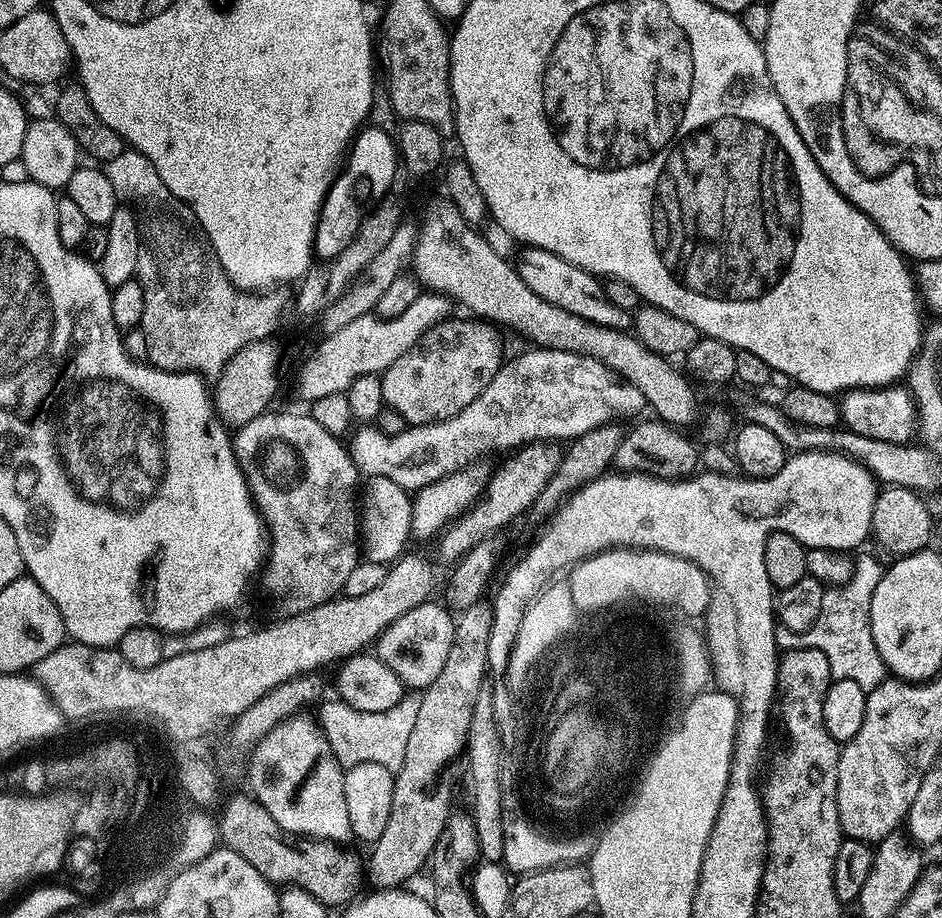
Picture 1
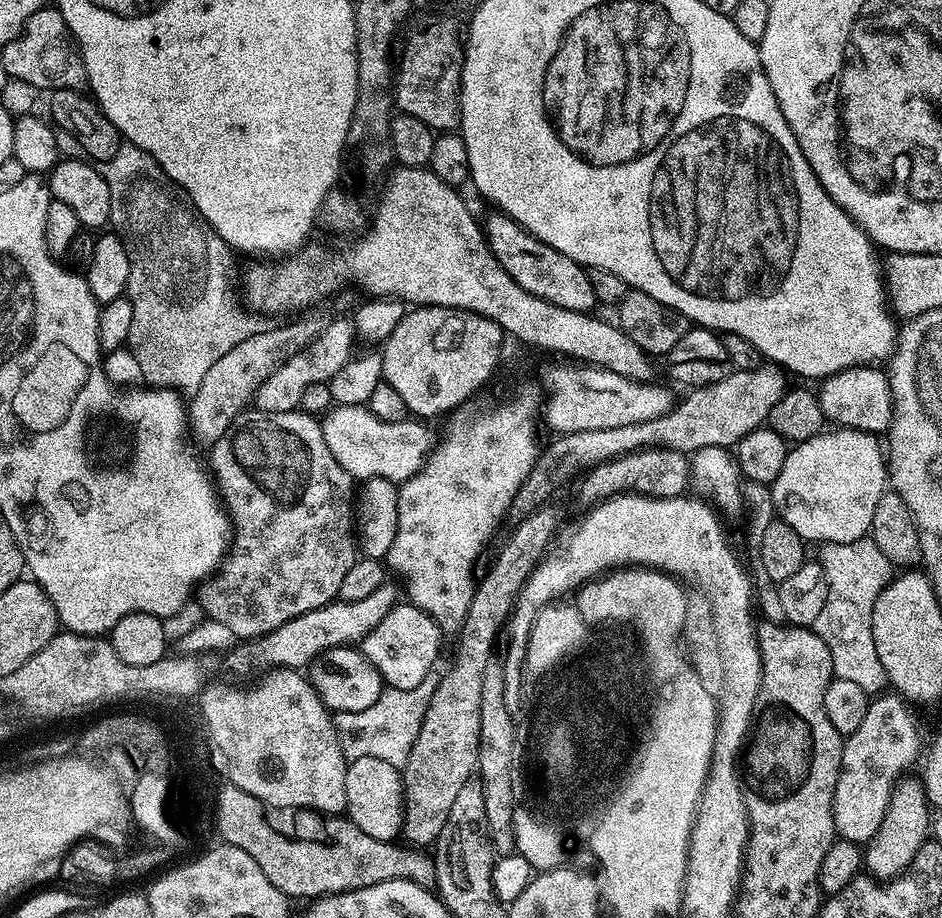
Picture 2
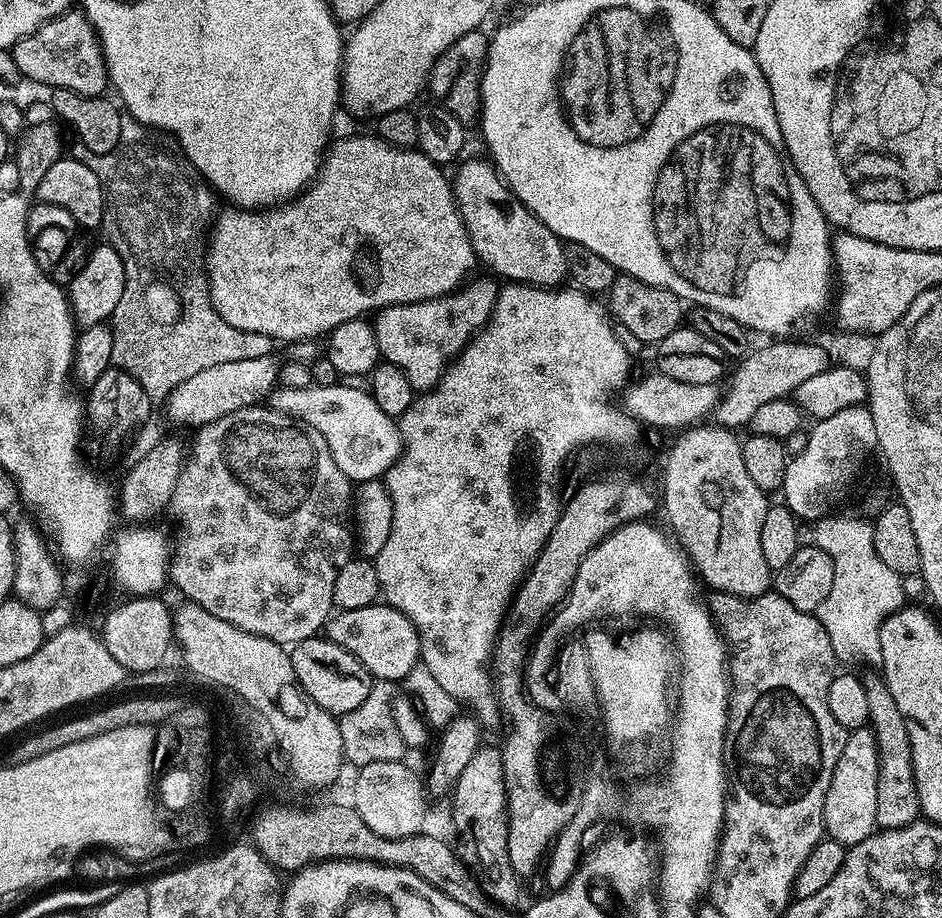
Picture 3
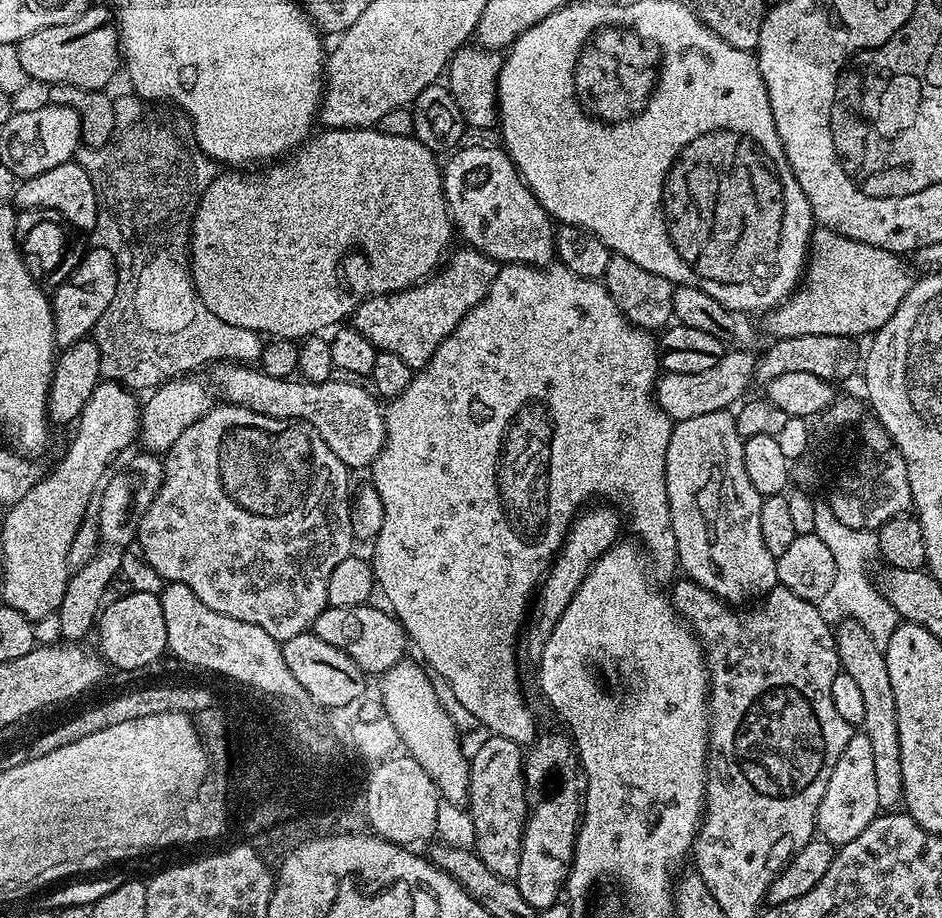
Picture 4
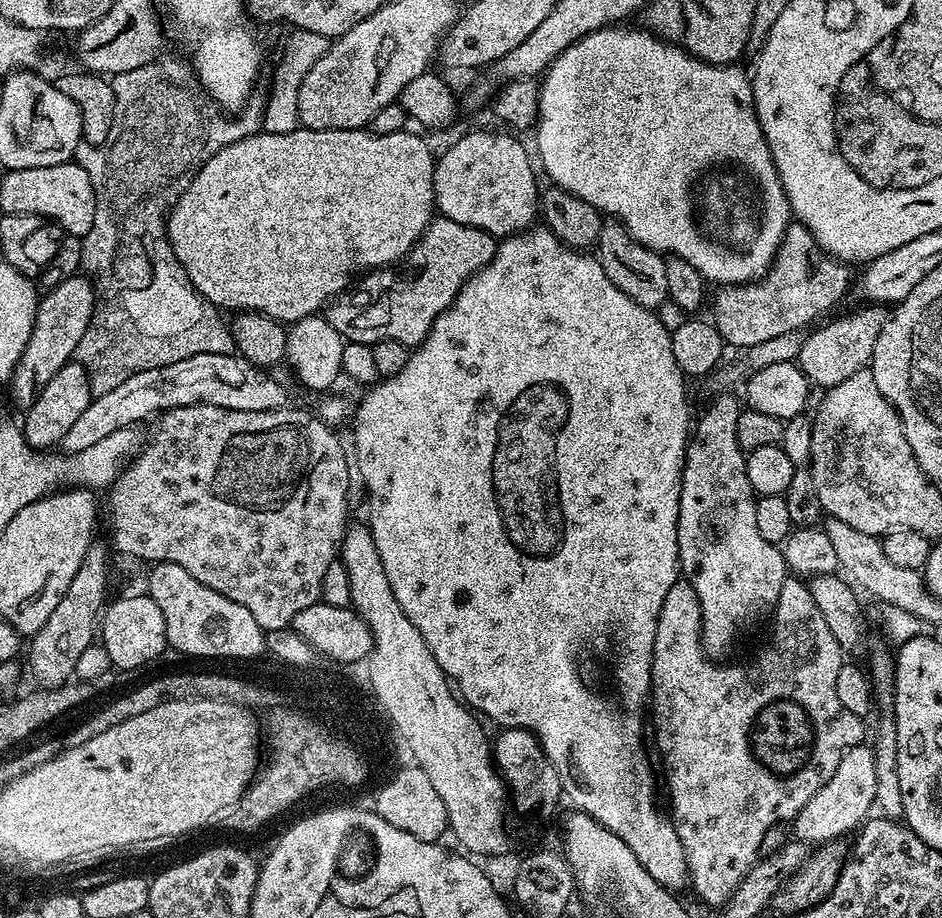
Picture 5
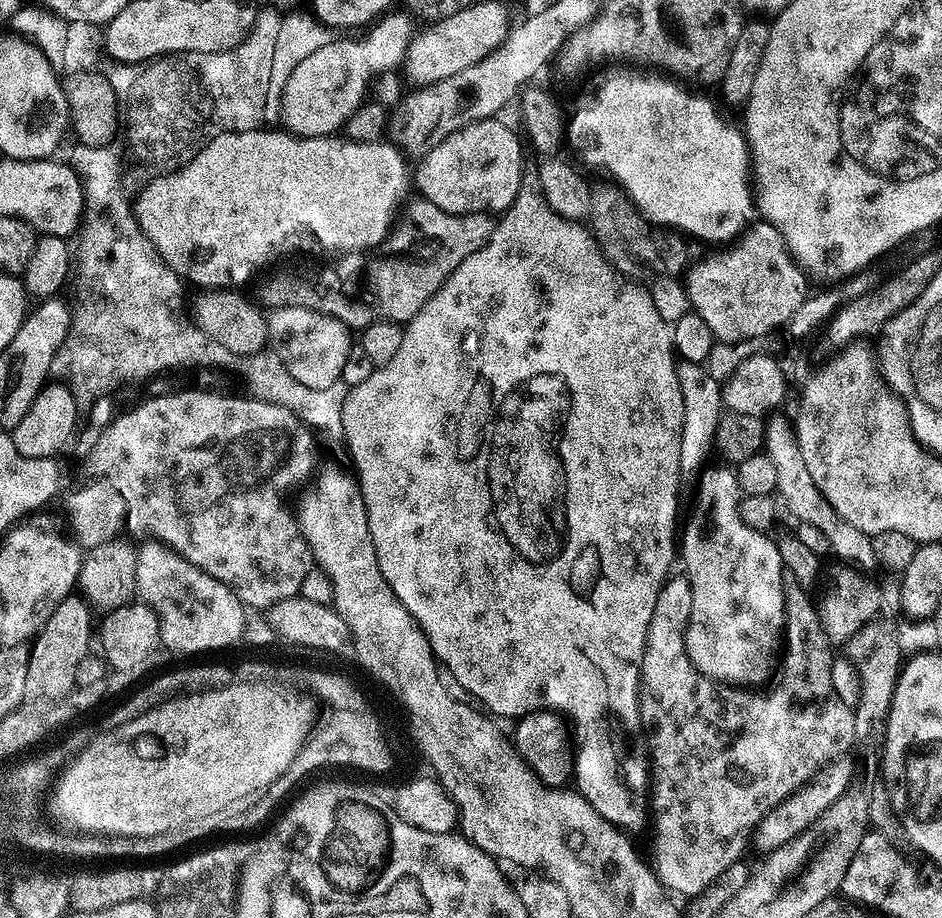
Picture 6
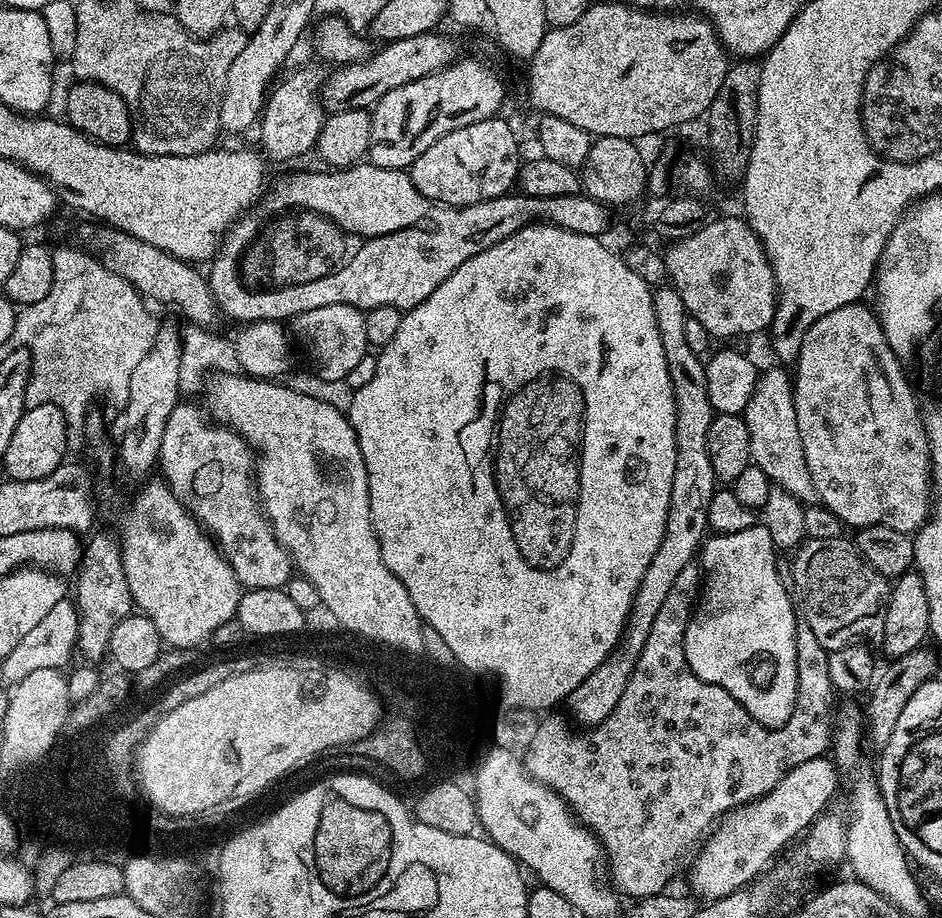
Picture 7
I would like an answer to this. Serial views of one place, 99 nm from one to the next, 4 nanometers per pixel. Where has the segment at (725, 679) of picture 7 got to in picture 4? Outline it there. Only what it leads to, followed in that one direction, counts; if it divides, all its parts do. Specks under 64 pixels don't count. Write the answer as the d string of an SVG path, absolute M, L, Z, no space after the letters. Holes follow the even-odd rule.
M724 409L709 414L702 414L701 417L680 420L673 425L670 444L667 447L666 454L666 484L668 501L670 502L670 514L672 515L672 529L674 530L674 538L676 539L676 559L679 567L682 569L683 575L687 579L698 582L698 586L710 590L718 599L733 606L744 606L749 602L759 601L761 598L767 596L771 588L777 587L777 557L772 556L770 550L766 550L766 542L762 542L762 522L760 521L760 515L762 514L764 497L758 494L758 490L754 490L750 478L747 477L744 438L738 434L735 413L733 411Z

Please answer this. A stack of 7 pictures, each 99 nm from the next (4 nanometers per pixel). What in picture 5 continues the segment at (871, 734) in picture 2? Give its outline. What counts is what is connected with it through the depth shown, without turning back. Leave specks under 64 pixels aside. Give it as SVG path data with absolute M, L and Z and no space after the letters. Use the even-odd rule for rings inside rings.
M871 747L851 748L838 762L838 770L804 806L791 821L795 839L805 842L827 842L840 840L853 828L859 829L866 817L873 811L876 802L876 775L874 774L874 756Z

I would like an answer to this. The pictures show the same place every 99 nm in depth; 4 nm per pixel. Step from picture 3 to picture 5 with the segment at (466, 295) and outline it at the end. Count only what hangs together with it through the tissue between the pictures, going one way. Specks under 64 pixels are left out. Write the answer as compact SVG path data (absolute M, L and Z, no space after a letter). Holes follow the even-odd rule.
M437 215L428 223L427 230L420 235L420 241L409 250L399 267L395 270L391 267L375 269L347 294L341 294L331 301L327 309L329 312L326 312L327 322L339 336L353 344L373 345L380 340L393 340L402 342L405 348L411 350L423 342L430 326L452 305L462 285L492 261L493 251L494 237L489 232Z

